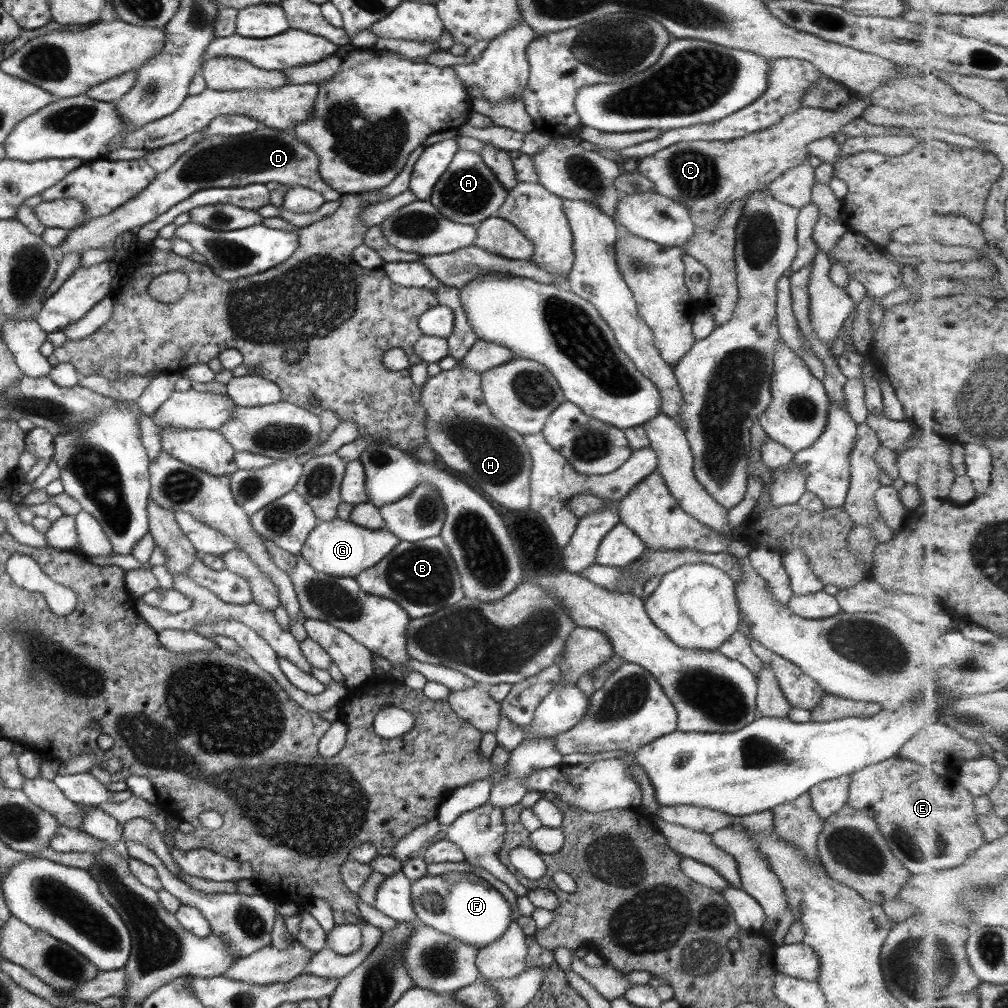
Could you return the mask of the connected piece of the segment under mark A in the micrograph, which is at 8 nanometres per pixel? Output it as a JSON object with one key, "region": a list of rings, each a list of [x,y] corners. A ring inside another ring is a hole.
{"region":[[[458,150],[443,175],[432,187],[429,204],[453,222],[477,225],[484,218],[497,216],[498,208],[503,204],[507,193],[491,170],[485,166],[478,152]]]}

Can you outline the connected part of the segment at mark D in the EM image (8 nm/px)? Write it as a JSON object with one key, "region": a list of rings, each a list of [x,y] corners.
{"region":[[[257,123],[256,128],[249,133],[205,137],[181,154],[167,170],[155,175],[148,186],[131,200],[123,202],[109,214],[87,219],[83,224],[67,230],[63,242],[54,249],[54,256],[61,259],[65,253],[81,254],[81,251],[89,249],[114,250],[113,242],[118,234],[151,222],[177,202],[208,187],[232,188],[277,183],[282,186],[303,186],[319,192],[324,202],[339,200],[341,195],[321,180],[318,164],[319,158],[315,152],[293,134],[265,127],[263,123]]]}

